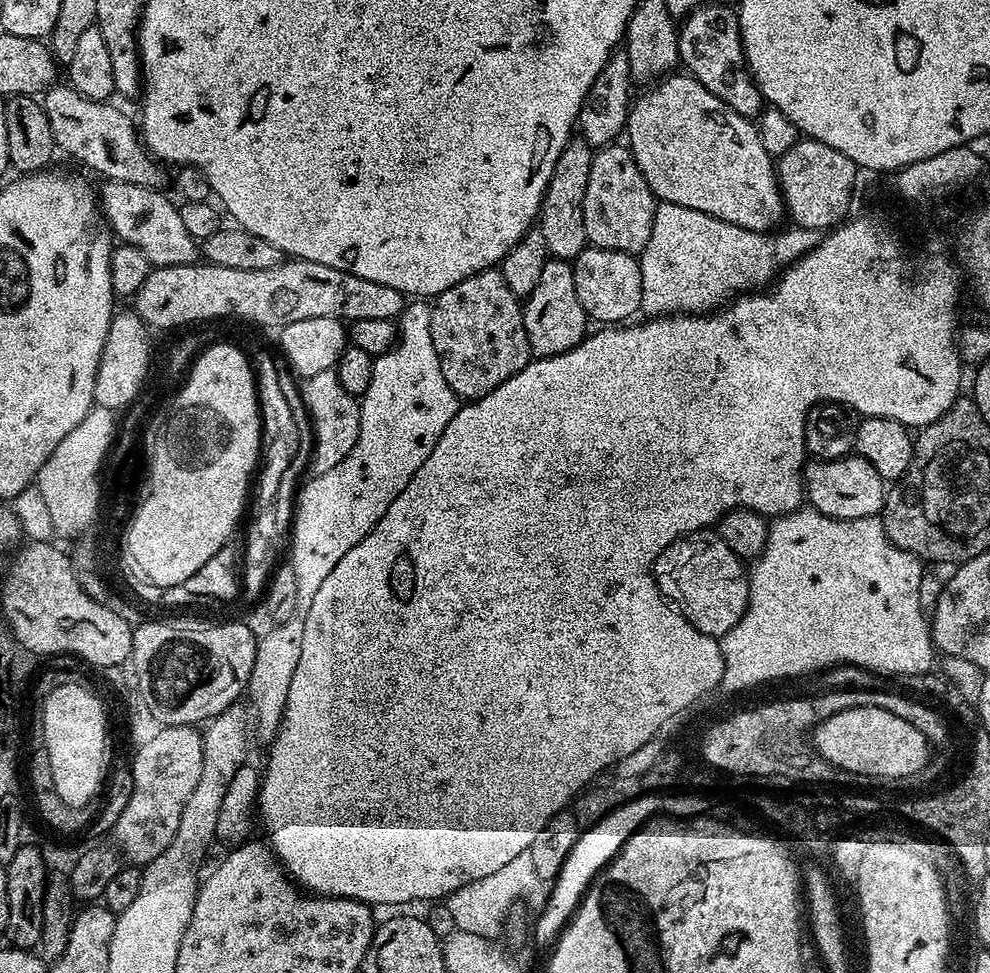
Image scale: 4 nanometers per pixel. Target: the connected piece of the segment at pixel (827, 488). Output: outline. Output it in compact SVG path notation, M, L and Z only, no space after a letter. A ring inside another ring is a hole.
M849 454L837 460L816 460L804 465L804 490L811 507L839 520L880 516L886 503L886 481L859 454Z

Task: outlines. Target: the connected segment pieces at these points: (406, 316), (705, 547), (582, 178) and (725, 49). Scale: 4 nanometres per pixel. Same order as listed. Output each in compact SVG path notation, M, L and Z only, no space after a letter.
M416 298L405 303L403 312L398 317L398 342L386 354L375 357L374 378L370 378L370 387L360 400L360 429L358 442L354 442L354 450L334 466L334 470L326 470L321 476L313 475L308 485L299 489L295 501L294 519L291 521L290 563L294 570L294 578L298 578L298 602L294 614L282 622L282 626L268 628L265 636L261 635L256 642L256 661L254 670L248 679L247 691L252 692L252 704L256 707L256 724L265 738L276 735L286 710L286 698L290 694L290 678L294 678L294 670L298 667L298 658L302 655L302 630L306 630L306 614L310 614L310 602L314 602L314 594L318 594L318 586L326 582L330 570L342 562L344 555L390 510L390 502L406 490L410 478L418 474L418 466L426 462L430 450L442 438L442 430L450 426L450 418L461 408L461 401L450 390L450 382L442 378L442 366L438 362L438 354L434 350L434 338L430 338L430 314L432 305L427 299Z
M712 530L691 532L688 536L680 536L658 558L652 567L652 577L660 588L660 595L671 602L679 611L683 612L687 620L702 634L723 638L734 625L742 618L748 608L748 572L741 557L730 550L726 542Z
M573 138L569 140L564 153L558 158L554 166L554 174L550 174L550 182L546 186L546 194L540 203L538 217L538 227L542 238L546 238L549 257L572 262L588 244L584 221L584 199L586 198L586 182L590 182L593 155L594 149L584 139Z
M706 2L686 17L678 28L680 34L680 64L714 98L722 98L726 106L738 110L738 114L749 118L759 117L762 111L762 97L748 71L748 59L744 56L744 43L740 33L740 18L724 4Z

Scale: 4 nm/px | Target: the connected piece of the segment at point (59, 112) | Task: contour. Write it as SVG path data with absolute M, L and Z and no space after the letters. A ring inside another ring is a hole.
M57 82L47 89L43 93L42 103L59 151L77 156L90 171L97 172L104 180L117 180L147 188L165 187L165 169L154 162L146 151L133 117L131 120L122 109L115 108L115 103L86 98L64 82Z

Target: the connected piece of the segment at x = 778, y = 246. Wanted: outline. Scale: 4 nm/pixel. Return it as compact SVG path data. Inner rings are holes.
M657 203L650 242L638 256L642 270L641 309L652 318L665 314L708 314L741 294L771 285L783 269L801 260L822 239L814 228L786 228L755 232L702 214L702 210Z

